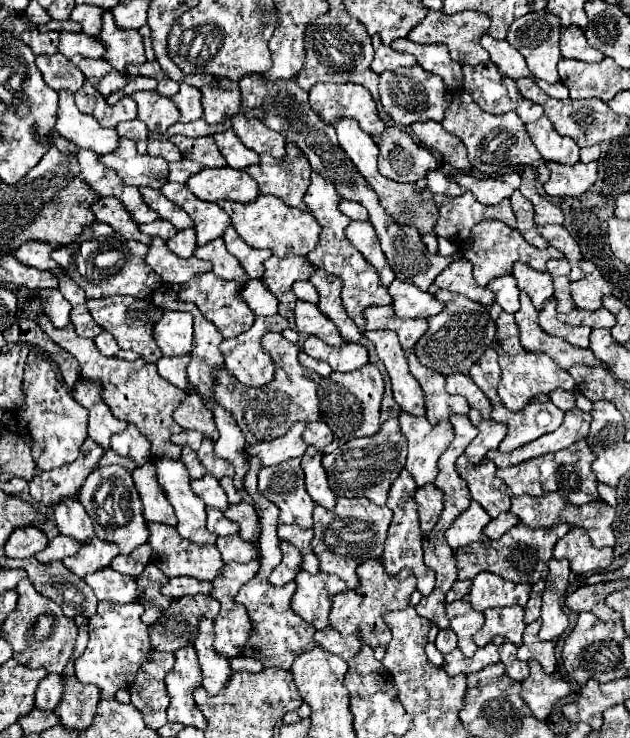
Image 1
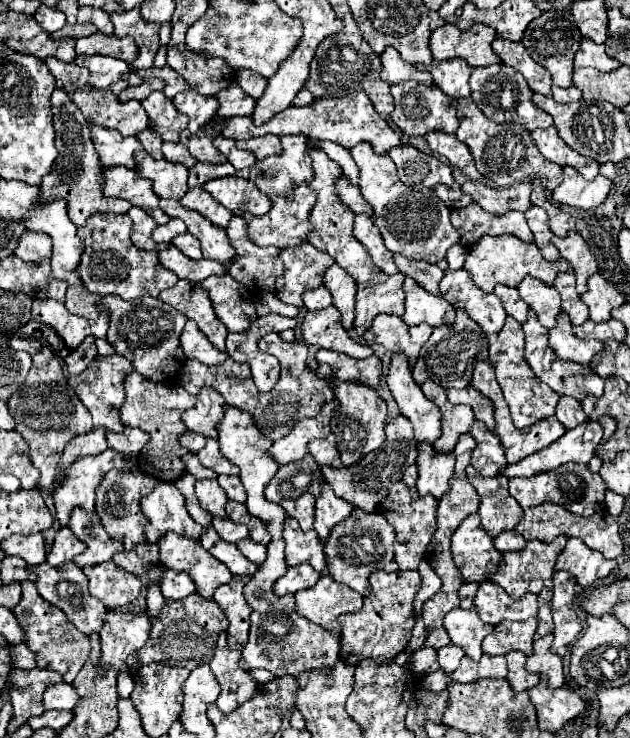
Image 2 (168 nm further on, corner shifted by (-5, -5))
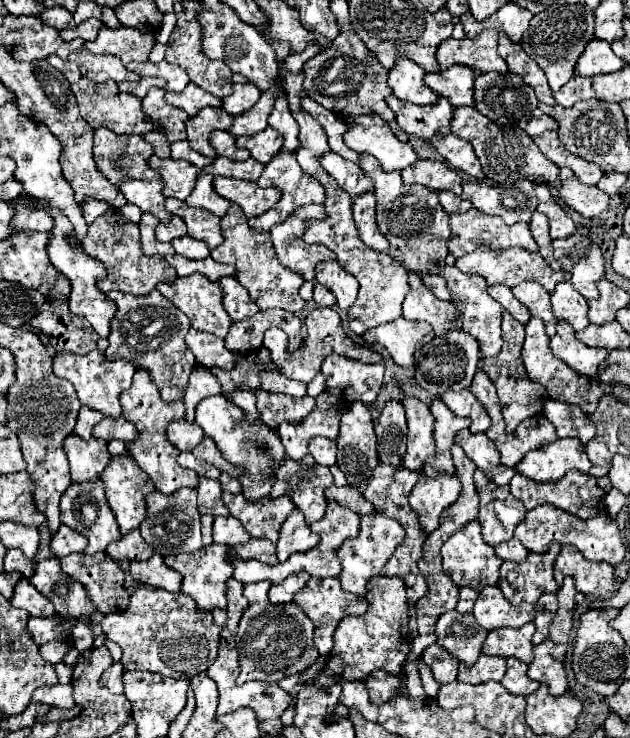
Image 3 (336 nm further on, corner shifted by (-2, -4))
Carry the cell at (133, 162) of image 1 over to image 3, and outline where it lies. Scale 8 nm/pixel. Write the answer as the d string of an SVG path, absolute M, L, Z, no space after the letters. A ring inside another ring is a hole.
M152 155L148 159L148 163L150 163L150 167L160 171L160 177L164 181L164 195L176 197L180 201L184 201L192 193L196 179L200 175L200 169L188 161L160 159L160 157Z

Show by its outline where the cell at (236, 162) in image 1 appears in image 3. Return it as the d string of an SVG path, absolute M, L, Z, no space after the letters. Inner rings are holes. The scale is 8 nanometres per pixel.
M214 131L210 135L210 145L214 147L216 155L224 155L224 157L230 157L234 161L244 161L250 157L248 151L236 147L236 139L226 131Z

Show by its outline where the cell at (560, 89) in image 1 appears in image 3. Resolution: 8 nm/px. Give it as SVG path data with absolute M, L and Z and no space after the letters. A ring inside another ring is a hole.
M572 77L562 89L558 89L554 93L554 99L562 105L562 107L572 107L578 101L586 101L586 99L598 99L594 89L592 89L592 79L590 77Z

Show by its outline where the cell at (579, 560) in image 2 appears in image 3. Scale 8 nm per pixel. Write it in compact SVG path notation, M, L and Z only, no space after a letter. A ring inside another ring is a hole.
M564 545L556 563L554 577L560 585L564 577L574 577L576 589L584 595L608 597L614 591L614 567L608 563L592 563L570 545Z

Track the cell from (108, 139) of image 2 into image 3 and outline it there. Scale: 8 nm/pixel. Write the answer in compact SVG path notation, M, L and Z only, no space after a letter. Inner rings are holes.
M108 129L94 133L96 167L112 185L126 179L160 179L160 173L148 165L152 155L152 145L140 135L116 135Z

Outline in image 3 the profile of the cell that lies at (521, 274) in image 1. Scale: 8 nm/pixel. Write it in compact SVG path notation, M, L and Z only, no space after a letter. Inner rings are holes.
M524 281L518 287L514 287L512 293L520 303L528 307L532 317L540 317L544 321L546 333L548 337L552 337L556 327L556 317L550 311L550 295L544 291L544 287L536 281Z

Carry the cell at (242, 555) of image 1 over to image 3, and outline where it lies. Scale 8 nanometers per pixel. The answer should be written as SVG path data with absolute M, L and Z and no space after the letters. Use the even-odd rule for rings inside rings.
M250 539L246 545L236 545L234 551L236 551L238 559L242 559L242 561L256 559L256 561L262 561L266 565L276 565L278 563L274 543L268 541L268 539Z

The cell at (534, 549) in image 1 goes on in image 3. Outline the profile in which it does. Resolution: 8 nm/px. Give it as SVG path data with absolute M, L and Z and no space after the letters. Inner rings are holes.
M550 545L550 551L548 553L530 553L528 559L518 565L518 563L502 563L502 569L500 569L500 583L498 587L502 589L504 597L512 603L512 605L520 605L522 601L526 603L536 603L540 595L544 593L556 593L558 591L558 585L554 581L554 561L560 553L560 545Z

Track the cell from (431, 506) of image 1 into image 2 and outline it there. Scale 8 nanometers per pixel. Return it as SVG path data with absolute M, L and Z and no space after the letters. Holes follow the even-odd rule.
M403 482L391 486L389 496L381 502L379 512L387 518L387 522L395 528L395 562L401 570L417 570L427 544L431 542L437 530L437 500L427 494L419 496L415 488L407 488Z

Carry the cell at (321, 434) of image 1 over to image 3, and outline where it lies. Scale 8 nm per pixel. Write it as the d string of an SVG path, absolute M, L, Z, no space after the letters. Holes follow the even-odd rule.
M316 437L310 441L308 445L310 449L310 455L316 459L316 463L320 465L326 465L326 467L332 467L336 465L336 441L332 439L324 439L324 437Z

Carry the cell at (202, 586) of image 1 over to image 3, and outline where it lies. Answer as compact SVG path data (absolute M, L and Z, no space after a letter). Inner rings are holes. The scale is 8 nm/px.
M152 553L146 561L130 561L130 575L140 585L150 585L164 591L180 591L182 577L180 573L166 567L164 557Z

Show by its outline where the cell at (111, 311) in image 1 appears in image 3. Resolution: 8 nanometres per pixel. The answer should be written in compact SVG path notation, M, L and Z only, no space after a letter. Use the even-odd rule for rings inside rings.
M110 291L108 299L112 299L118 305L116 317L112 319L112 331L110 331L110 345L106 349L106 359L128 359L136 367L146 367L156 381L160 395L166 403L180 401L184 397L188 375L192 367L196 365L196 359L192 357L192 351L186 347L184 337L190 329L190 321L180 309L176 309L166 297L162 297L158 291L152 291L148 295L136 297L126 295L120 291Z

